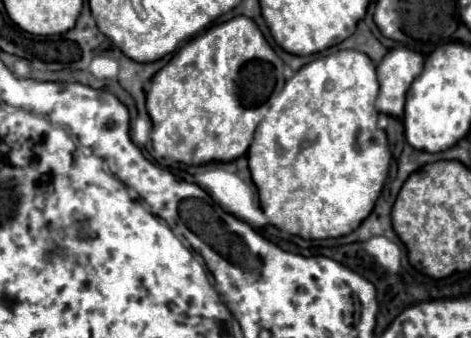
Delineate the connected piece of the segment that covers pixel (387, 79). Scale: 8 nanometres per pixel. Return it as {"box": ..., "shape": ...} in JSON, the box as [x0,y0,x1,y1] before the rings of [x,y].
{"box":[376,47,422,119],"shape":[[[396,47],[378,63],[380,93],[376,97],[376,109],[396,119],[402,117],[404,99],[410,83],[422,71],[422,55],[406,47]]]}

